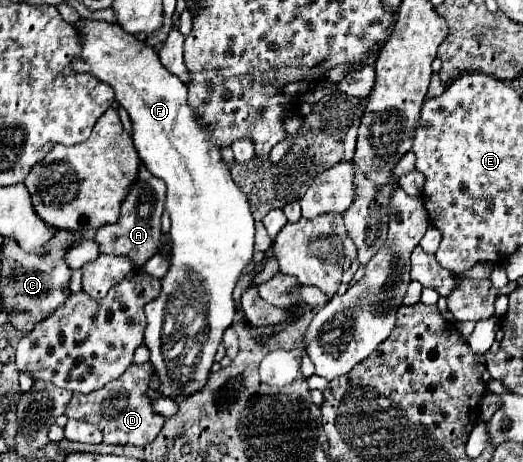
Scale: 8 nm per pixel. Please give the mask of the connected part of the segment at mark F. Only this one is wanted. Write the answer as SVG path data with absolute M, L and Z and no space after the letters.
M79 19L77 25L83 25L79 33L83 51L73 61L73 69L79 73L93 73L99 81L111 85L115 89L115 97L121 107L131 117L133 123L133 145L137 149L139 159L145 167L167 185L167 201L165 211L171 215L171 239L173 239L173 255L171 269L167 277L163 277L163 289L157 299L145 305L147 329L145 329L145 345L151 351L151 365L155 375L159 377L159 393L161 397L175 399L177 395L199 393L203 385L207 385L209 371L215 363L217 347L223 341L225 329L233 323L235 317L235 301L233 289L249 265L253 257L253 215L249 209L249 201L245 193L233 183L227 163L221 157L221 149L211 143L205 133L205 125L197 109L187 105L187 85L167 71L155 49L145 41L139 41L135 35L123 33L119 25L111 25L105 21L85 21Z

